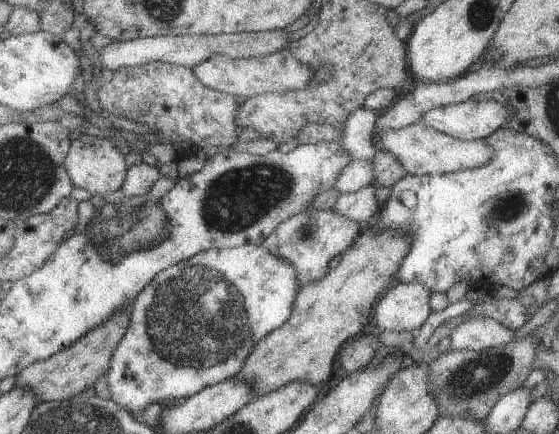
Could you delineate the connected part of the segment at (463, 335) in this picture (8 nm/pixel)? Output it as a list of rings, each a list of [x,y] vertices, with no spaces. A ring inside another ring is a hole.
[[[474,316],[464,320],[450,335],[452,349],[478,351],[506,346],[514,338],[514,331],[497,320]]]

